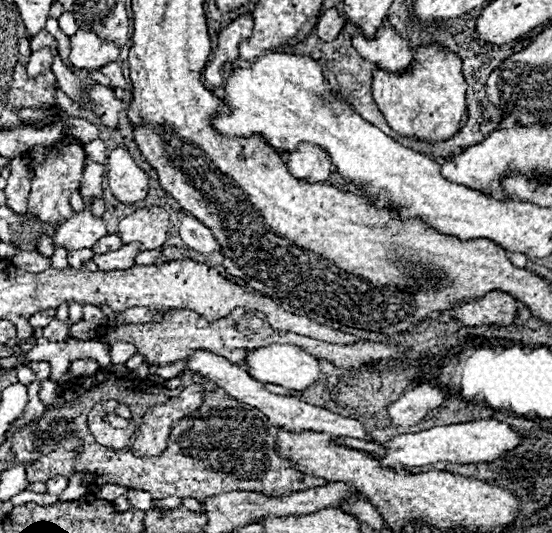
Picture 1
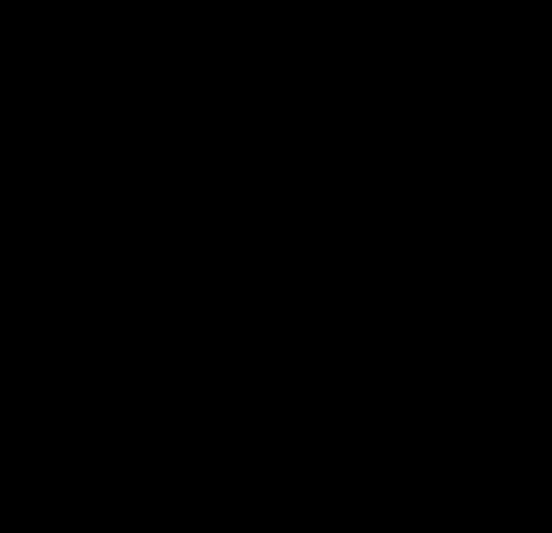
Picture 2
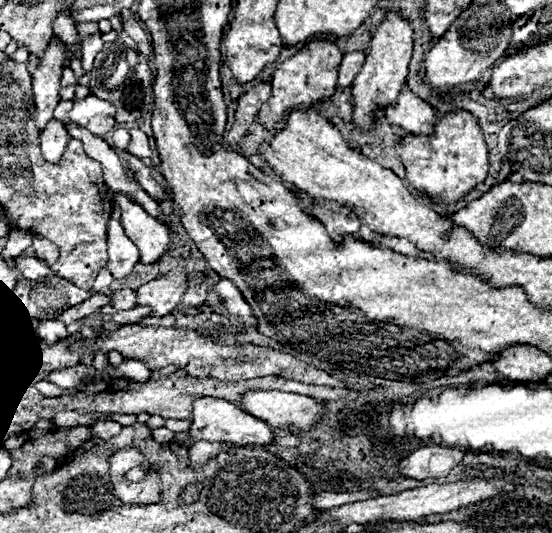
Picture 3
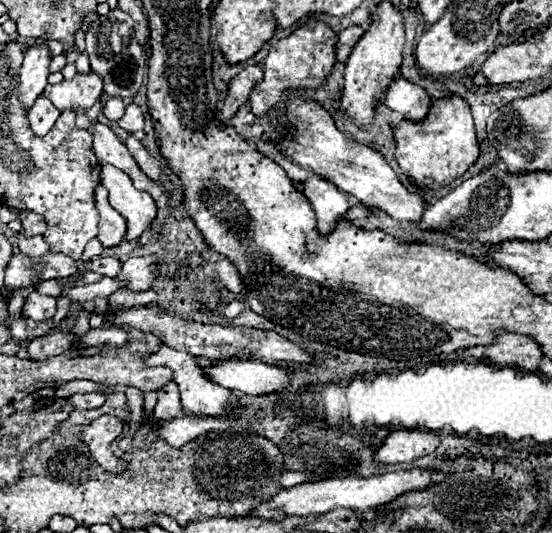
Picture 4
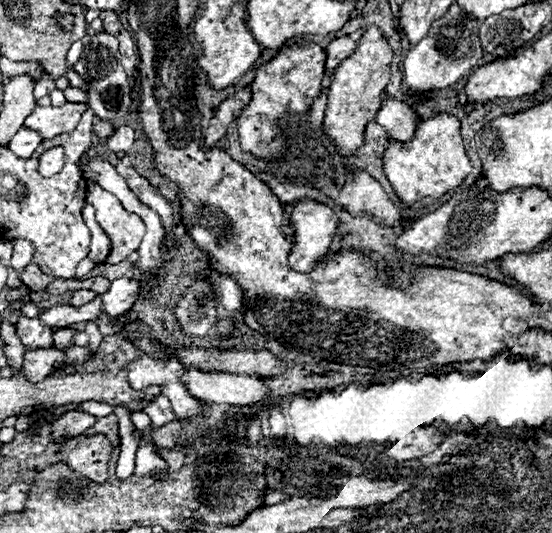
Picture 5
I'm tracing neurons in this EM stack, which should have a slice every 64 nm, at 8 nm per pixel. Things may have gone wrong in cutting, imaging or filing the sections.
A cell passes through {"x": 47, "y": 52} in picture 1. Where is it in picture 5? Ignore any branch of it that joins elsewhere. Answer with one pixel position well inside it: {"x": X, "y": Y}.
{"x": 26, "y": 142}

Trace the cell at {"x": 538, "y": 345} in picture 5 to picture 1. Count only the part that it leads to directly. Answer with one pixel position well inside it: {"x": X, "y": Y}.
{"x": 496, "y": 308}

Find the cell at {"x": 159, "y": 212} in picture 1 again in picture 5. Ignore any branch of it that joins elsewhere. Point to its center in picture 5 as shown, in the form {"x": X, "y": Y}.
{"x": 124, "y": 292}

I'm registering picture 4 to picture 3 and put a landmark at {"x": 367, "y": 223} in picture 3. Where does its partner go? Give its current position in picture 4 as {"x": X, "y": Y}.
{"x": 356, "y": 202}

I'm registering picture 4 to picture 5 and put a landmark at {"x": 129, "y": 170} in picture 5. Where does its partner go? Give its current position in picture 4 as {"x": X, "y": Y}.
{"x": 140, "y": 150}

